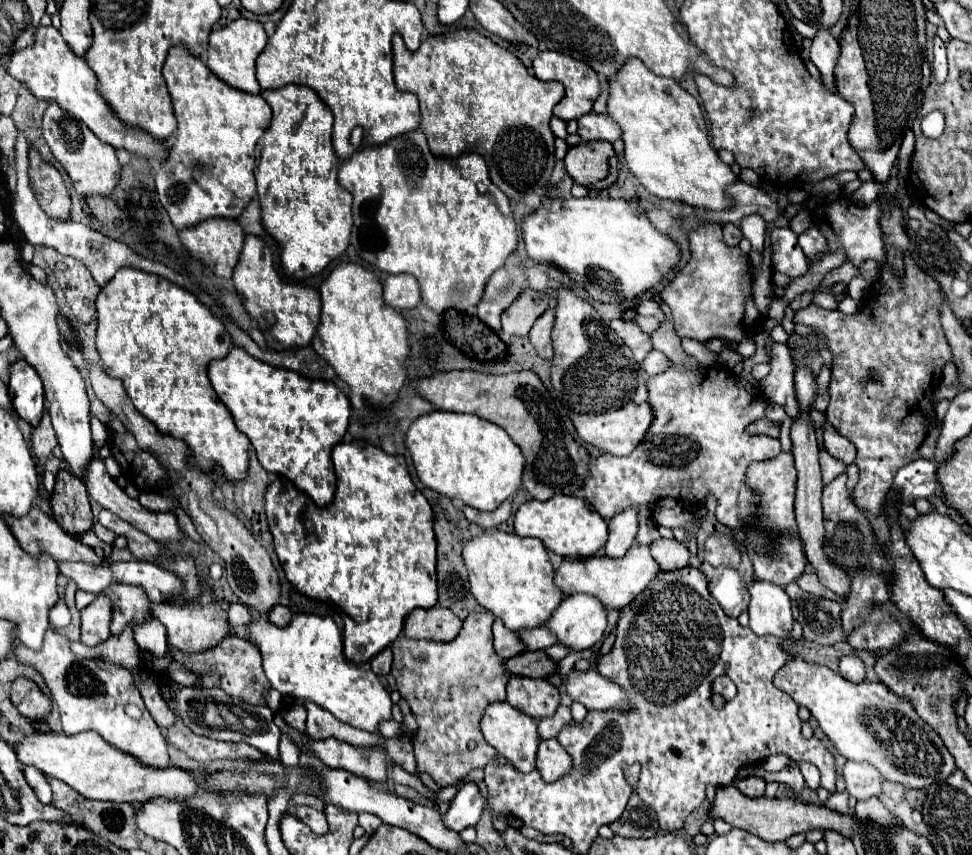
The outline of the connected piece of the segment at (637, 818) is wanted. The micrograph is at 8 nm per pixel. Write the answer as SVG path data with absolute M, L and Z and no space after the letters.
M636 794L628 802L624 814L610 828L614 834L626 838L650 838L660 832L654 808L644 804Z

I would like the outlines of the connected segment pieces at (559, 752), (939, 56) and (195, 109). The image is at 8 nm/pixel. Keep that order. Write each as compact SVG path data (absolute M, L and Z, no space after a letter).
M542 740L536 756L536 770L542 780L556 782L572 770L572 756L568 756L556 740Z
M940 38L934 40L934 64L932 64L932 80L936 84L946 82L948 68L946 68L946 46Z
M174 46L168 52L168 58L162 68L168 94L172 98L174 116L178 120L178 130L174 144L170 148L168 160L156 174L156 192L160 196L162 206L166 208L172 224L182 230L200 224L208 218L232 218L236 220L244 208L256 198L256 182L254 182L254 162L256 162L256 142L260 134L268 128L272 110L268 102L262 100L260 94L246 94L224 84L218 76L214 76L202 58L194 58L182 46Z

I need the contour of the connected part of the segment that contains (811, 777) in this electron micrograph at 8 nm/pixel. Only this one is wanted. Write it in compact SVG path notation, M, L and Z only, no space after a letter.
M800 762L798 766L800 766L800 772L802 772L804 780L806 780L806 786L810 790L818 790L820 788L820 772L818 772L818 768L814 764L808 764L808 762Z

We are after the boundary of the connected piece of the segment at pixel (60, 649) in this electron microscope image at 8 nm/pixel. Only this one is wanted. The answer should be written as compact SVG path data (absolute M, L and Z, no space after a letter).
M54 630L46 632L40 650L32 650L18 642L12 652L20 664L32 666L42 674L54 702L58 704L62 726L68 736L94 730L114 748L136 756L144 766L168 768L168 744L146 710L142 696L134 686L134 678L126 668L104 660L78 660L70 650L70 640Z

